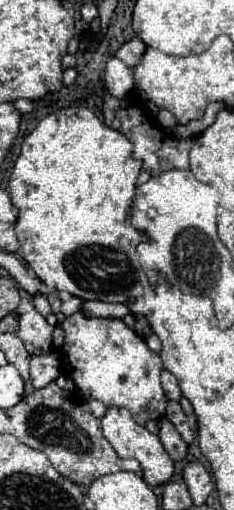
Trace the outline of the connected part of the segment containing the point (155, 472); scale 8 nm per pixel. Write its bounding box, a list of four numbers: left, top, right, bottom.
[102,408,174,486]

